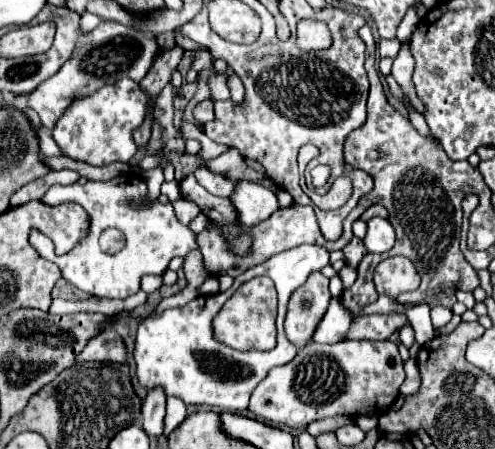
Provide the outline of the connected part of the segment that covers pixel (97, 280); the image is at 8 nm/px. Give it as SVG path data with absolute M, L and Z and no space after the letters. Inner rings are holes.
M123 173L107 183L89 181L85 185L55 185L47 191L41 199L43 203L79 203L89 215L89 229L87 235L65 255L55 255L53 241L37 229L33 229L29 236L31 245L49 261L59 265L61 275L73 283L77 289L87 291L95 297L109 297L109 299L127 299L139 291L139 281L147 273L163 273L173 257L185 257L189 251L197 249L195 233L181 225L175 217L173 205L155 203L147 209L135 209L131 203L139 203L147 193L147 185L139 175ZM117 229L121 233L121 243L117 249L105 251L99 243L103 231Z

